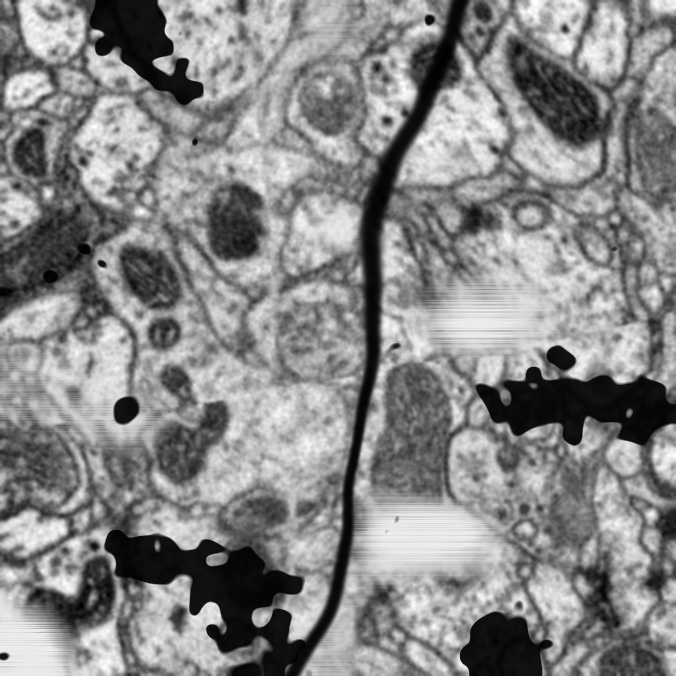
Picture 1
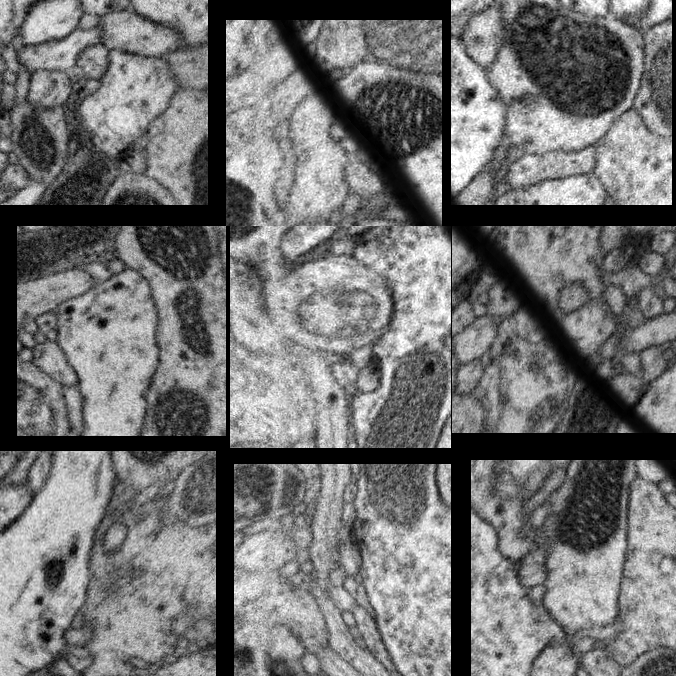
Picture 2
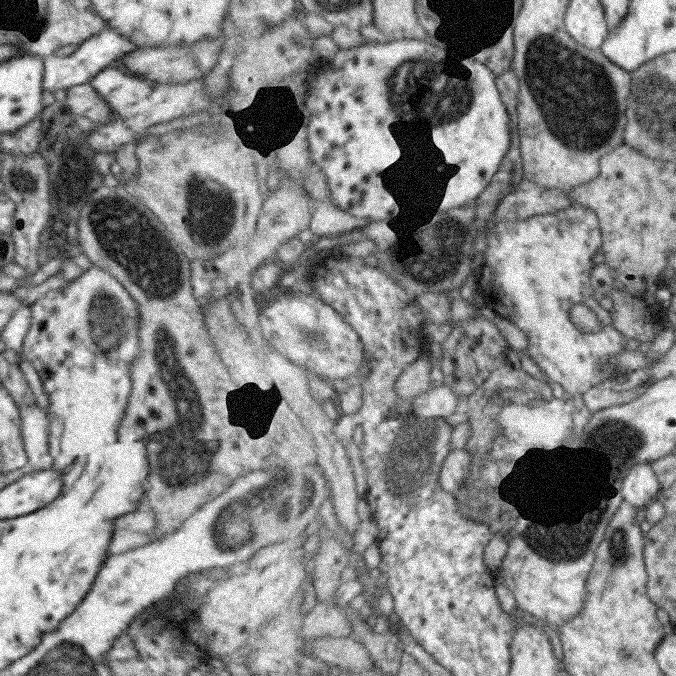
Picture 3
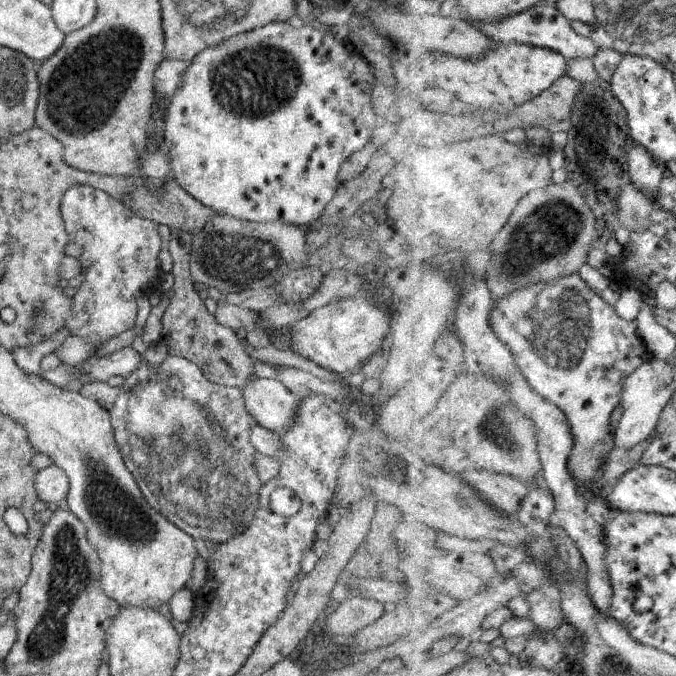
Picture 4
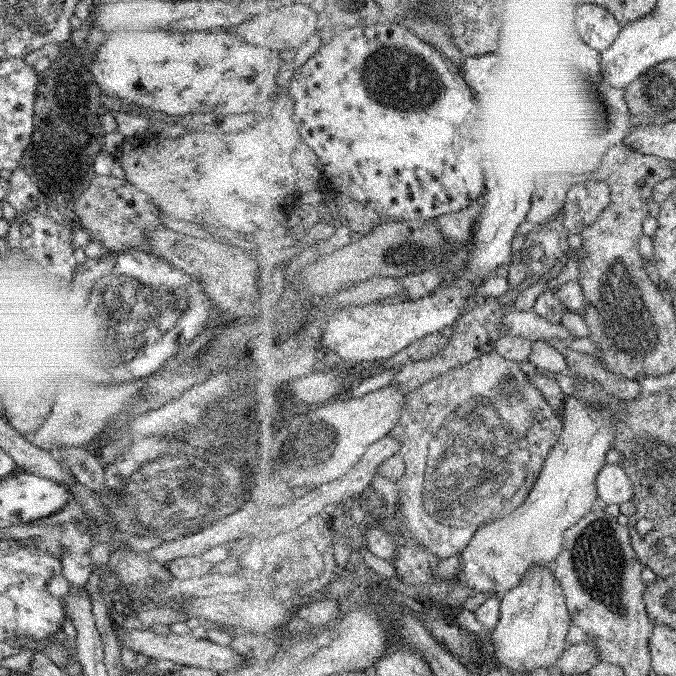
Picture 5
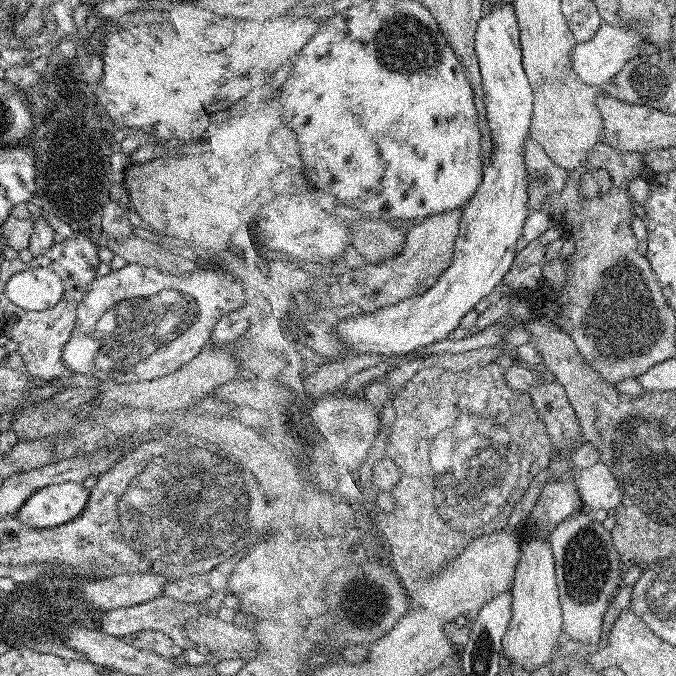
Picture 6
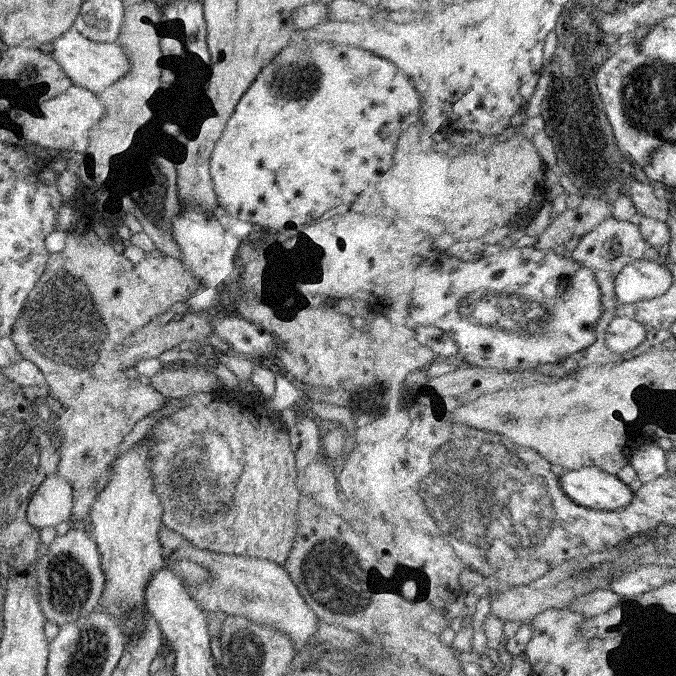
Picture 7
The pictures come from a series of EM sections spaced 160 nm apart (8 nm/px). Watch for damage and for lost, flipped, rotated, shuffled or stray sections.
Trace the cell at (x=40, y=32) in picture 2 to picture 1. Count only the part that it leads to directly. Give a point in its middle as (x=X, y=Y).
(x=53, y=32)

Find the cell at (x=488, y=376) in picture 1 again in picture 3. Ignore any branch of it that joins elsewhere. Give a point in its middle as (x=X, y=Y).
(x=435, y=409)

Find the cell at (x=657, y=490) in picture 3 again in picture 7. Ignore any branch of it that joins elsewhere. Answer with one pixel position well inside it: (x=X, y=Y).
(x=49, y=503)

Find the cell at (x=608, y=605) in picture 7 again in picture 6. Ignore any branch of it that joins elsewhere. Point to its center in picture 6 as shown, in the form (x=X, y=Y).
(x=168, y=616)

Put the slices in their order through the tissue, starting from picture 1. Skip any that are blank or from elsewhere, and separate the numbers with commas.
1, 2, 3, 4, 5, 6, 7

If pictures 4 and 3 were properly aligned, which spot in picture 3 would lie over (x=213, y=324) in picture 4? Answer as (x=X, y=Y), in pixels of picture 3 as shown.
(x=451, y=333)

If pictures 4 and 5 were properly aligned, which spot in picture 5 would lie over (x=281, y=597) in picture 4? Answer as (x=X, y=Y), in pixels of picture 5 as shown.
(x=397, y=595)

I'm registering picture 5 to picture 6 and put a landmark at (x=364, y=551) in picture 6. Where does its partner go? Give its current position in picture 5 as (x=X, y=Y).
(x=338, y=519)

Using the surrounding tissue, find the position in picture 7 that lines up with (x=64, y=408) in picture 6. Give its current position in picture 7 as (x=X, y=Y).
(x=585, y=400)

